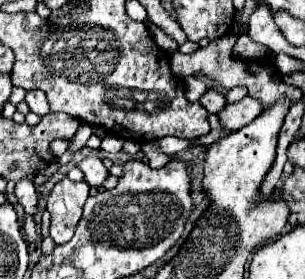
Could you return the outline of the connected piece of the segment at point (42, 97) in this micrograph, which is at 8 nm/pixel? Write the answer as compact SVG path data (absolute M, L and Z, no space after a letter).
M30 90L26 94L26 104L30 106L30 112L38 114L38 116L46 116L50 112L50 106L48 106L48 100L46 100L46 94L42 90Z

